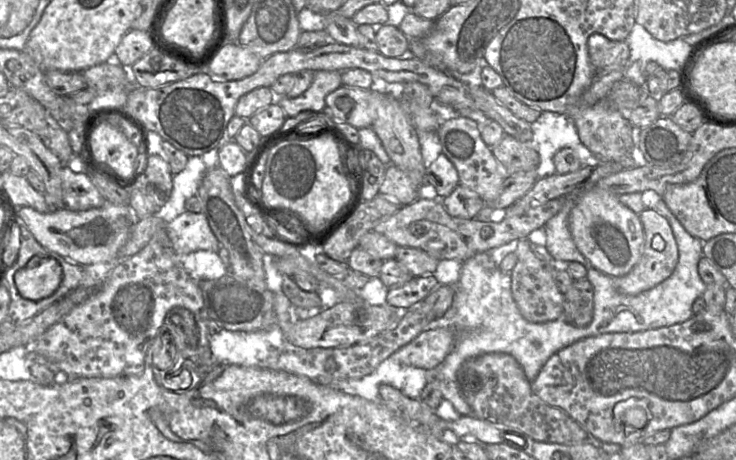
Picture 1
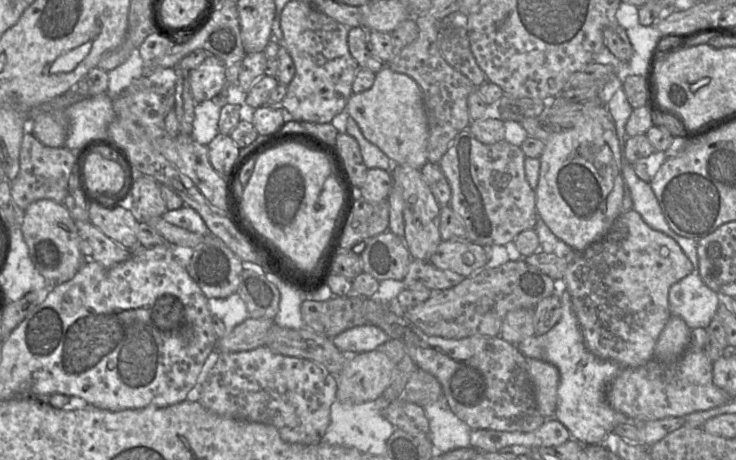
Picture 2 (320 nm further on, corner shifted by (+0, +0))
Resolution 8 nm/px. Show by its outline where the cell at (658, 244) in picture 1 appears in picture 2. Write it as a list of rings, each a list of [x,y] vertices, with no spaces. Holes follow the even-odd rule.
[[[631,209],[622,212],[608,232],[583,251],[573,250],[559,288],[569,292],[572,309],[580,325],[587,349],[595,356],[619,363],[623,368],[636,368],[654,357],[658,337],[668,322],[668,292],[670,287],[688,276],[693,265],[678,243],[666,234],[652,229],[641,215]],[[660,248],[669,249],[669,255],[662,257]]]

